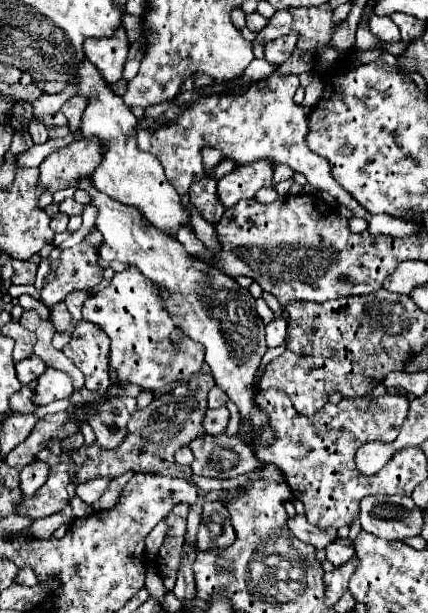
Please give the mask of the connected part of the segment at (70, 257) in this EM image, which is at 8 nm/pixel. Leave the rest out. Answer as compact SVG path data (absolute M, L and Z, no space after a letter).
M61 253L55 279L41 289L41 299L47 307L53 307L73 291L87 291L99 285L103 269L97 261L97 253Z

